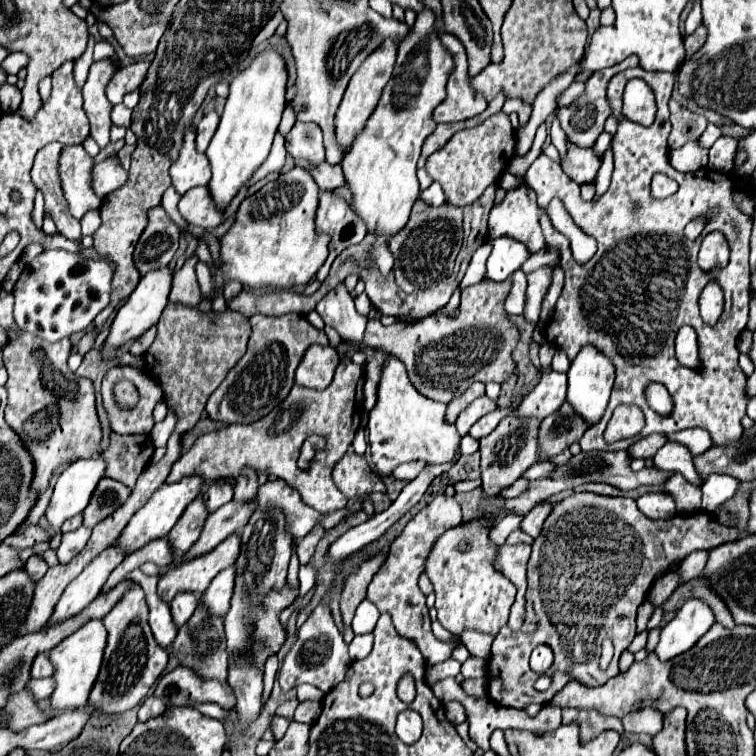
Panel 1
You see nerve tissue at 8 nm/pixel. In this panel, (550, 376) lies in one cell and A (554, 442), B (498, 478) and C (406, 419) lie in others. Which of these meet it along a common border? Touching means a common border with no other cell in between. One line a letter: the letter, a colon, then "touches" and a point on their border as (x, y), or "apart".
A: touches (554, 411)
B: touches (526, 420)
C: apart

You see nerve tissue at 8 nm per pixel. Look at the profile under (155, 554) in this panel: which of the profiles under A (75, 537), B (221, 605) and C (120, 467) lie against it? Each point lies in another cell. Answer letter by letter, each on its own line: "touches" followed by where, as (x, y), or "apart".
A: apart
B: apart
C: apart

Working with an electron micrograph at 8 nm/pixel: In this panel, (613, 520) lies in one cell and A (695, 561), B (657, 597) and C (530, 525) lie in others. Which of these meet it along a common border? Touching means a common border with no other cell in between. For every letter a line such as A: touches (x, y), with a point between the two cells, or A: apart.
A: touches (689, 554)
B: touches (650, 588)
C: touches (545, 520)

